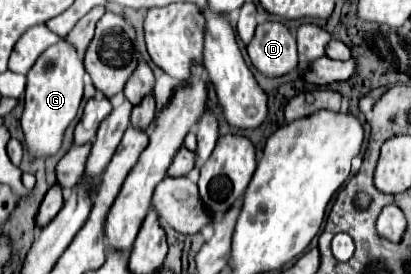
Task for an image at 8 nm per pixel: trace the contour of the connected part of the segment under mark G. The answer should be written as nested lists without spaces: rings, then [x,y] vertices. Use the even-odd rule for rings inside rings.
[[[61,38],[55,46],[49,46],[45,50],[35,66],[27,72],[27,90],[25,90],[25,110],[21,116],[21,128],[25,132],[25,140],[29,146],[29,152],[33,156],[47,158],[55,154],[61,148],[63,132],[75,118],[81,98],[83,98],[83,58]]]

